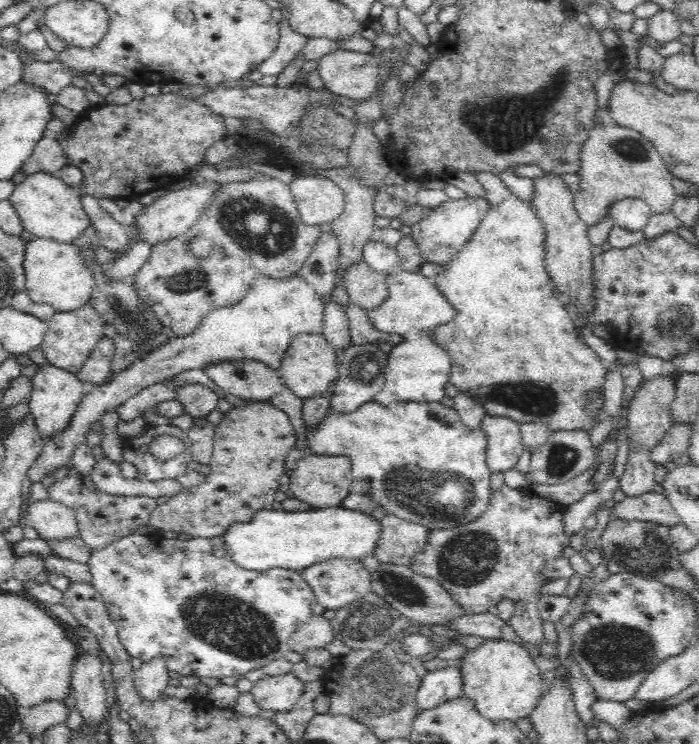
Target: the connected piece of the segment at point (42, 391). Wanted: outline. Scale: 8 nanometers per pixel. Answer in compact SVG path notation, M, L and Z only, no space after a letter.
M49 363L40 365L31 380L33 386L28 402L32 418L41 439L52 440L68 431L78 405L85 398L87 387L81 383L77 374Z

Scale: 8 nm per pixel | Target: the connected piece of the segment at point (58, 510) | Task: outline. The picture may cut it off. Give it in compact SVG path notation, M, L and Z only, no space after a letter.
M53 500L30 502L21 518L23 527L33 528L40 539L62 542L79 537L74 509Z

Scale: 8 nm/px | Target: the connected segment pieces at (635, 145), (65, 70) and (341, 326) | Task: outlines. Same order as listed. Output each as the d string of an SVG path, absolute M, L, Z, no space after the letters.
M593 124L588 140L580 150L581 190L574 196L576 214L587 226L598 224L609 214L608 206L623 198L645 200L653 214L670 212L677 193L675 178L654 145L640 132L612 124Z
M39 62L24 66L23 80L32 85L44 87L48 101L56 102L57 96L64 88L72 85L74 69L62 62Z
M328 298L325 300L322 333L336 350L346 350L352 344L348 317L344 309Z

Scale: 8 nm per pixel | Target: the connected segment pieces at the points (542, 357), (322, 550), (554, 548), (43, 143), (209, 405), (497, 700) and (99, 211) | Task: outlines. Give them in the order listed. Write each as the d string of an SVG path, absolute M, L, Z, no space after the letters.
M477 172L475 175L484 187L484 191L486 191L485 198L489 202L489 211L480 222L480 226L476 228L476 232L472 234L472 238L466 242L466 246L444 266L444 272L433 279L438 289L456 309L456 316L450 322L432 328L432 340L435 340L434 342L440 345L452 359L452 368L448 380L460 391L469 392L473 398L484 405L487 415L507 417L518 423L548 423L552 433L572 430L589 432L593 424L596 424L596 420L605 417L603 413L604 392L602 389L604 389L604 383L606 382L608 365L598 357L590 346L584 343L578 328L576 328L575 318L569 312L567 306L555 296L554 285L545 267L545 230L542 221L536 215L536 209L532 206L532 202L527 203L516 197L516 194L513 194L506 187L504 181L500 179L500 175L492 172Z
M340 505L312 509L304 512L278 510L258 510L253 520L235 523L222 536L225 554L246 570L265 571L275 568L301 571L309 566L326 562L332 558L353 558L362 560L364 556L374 555L382 533L381 522L370 513L344 508Z
M505 484L493 492L488 510L475 522L450 529L430 529L423 551L413 558L409 567L416 574L436 578L451 597L459 602L464 615L482 614L487 612L490 606L497 606L502 600L513 600L515 612L508 624L514 628L523 642L538 646L542 644L544 630L538 600L542 597L540 588L548 581L542 568L554 558L560 558L562 550L569 544L562 521L564 511L565 505L538 497L534 492L525 490L523 486L514 488Z
M42 137L32 152L32 156L24 162L22 172L27 175L36 172L46 172L52 174L58 172L62 166L66 165L66 155L57 138Z
M192 384L179 388L177 398L186 414L190 414L195 420L207 417L218 408L218 395L208 386Z
M488 638L482 646L476 646L476 650L467 649L460 662L463 663L462 689L464 689L464 694L475 702L476 709L488 720L518 722L520 718L528 718L543 698L542 675L530 652L522 644L499 638Z
M82 194L84 212L90 217L90 224L98 233L100 244L112 252L120 252L126 245L128 228L111 217L90 194Z

